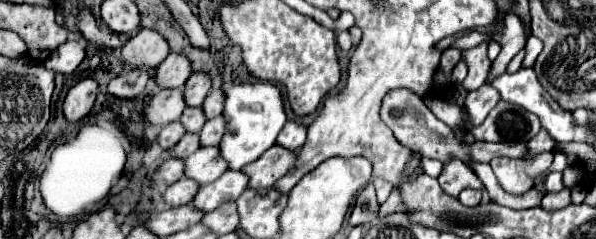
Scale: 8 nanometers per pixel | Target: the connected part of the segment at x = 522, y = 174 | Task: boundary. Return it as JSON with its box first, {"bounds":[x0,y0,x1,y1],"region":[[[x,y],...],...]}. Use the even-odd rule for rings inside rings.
{"bounds":[491,153,553,195],"region":[[[541,153],[539,157],[533,157],[531,161],[521,159],[509,159],[509,157],[497,157],[491,161],[491,167],[497,175],[499,185],[513,195],[521,195],[533,185],[533,177],[547,171],[551,167],[553,153]]]}

